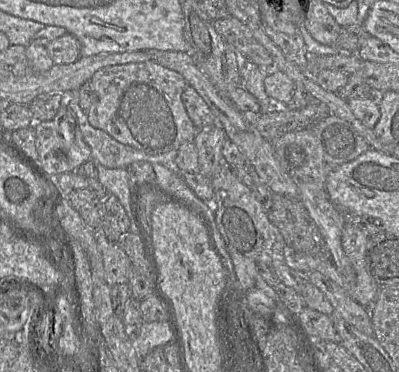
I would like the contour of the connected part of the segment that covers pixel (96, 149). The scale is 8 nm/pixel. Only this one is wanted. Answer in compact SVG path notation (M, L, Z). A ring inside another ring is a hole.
M78 90L63 94L72 109L85 143L91 150L91 159L106 168L127 169L135 162L149 162L149 155L124 145L103 130L96 129L88 122L87 114L79 105Z

